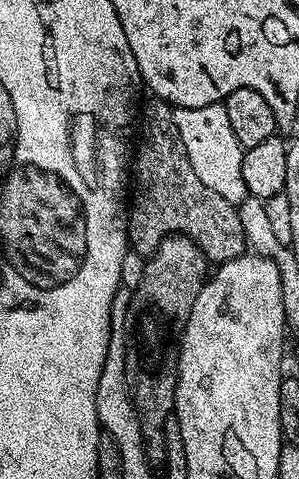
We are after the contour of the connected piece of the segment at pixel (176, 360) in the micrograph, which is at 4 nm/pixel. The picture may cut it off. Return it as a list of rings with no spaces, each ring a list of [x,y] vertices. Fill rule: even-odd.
[[[169,235],[158,245],[158,249],[147,256],[142,281],[131,288],[132,300],[128,303],[128,316],[124,319],[124,360],[126,361],[126,385],[128,396],[136,407],[136,416],[140,418],[140,428],[144,438],[144,447],[148,450],[148,458],[157,461],[166,452],[166,432],[170,420],[176,410],[176,379],[180,364],[180,337],[182,325],[190,317],[190,309],[194,309],[194,301],[198,301],[198,293],[204,287],[210,275],[210,264],[205,259],[202,249],[193,239],[184,235]]]

